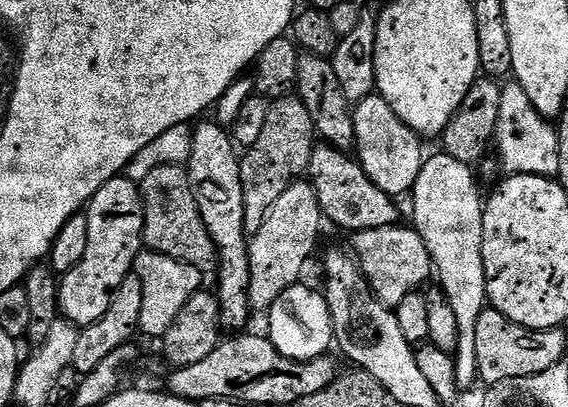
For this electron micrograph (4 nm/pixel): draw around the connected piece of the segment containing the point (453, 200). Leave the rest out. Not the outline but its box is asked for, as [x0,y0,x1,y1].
[411,153,488,390]

